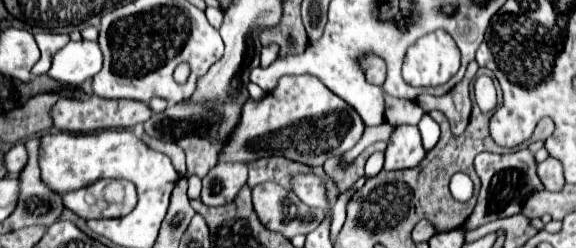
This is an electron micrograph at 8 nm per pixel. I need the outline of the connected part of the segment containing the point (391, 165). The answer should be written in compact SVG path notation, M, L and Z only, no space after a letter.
M396 126L388 140L384 170L406 170L418 166L426 156L416 126Z

